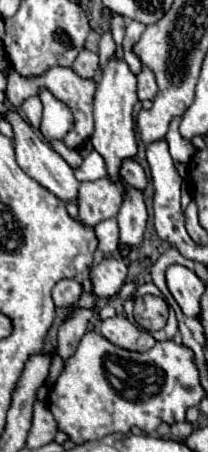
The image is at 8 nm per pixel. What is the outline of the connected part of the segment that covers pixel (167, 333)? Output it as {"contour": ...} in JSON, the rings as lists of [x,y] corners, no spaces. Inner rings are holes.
{"contour":[[[170,313],[166,327],[164,327],[162,331],[158,331],[158,333],[160,333],[160,337],[156,337],[156,339],[160,339],[160,341],[172,339],[172,337],[178,333],[178,323],[176,323],[176,315],[174,315],[174,313]]]}

